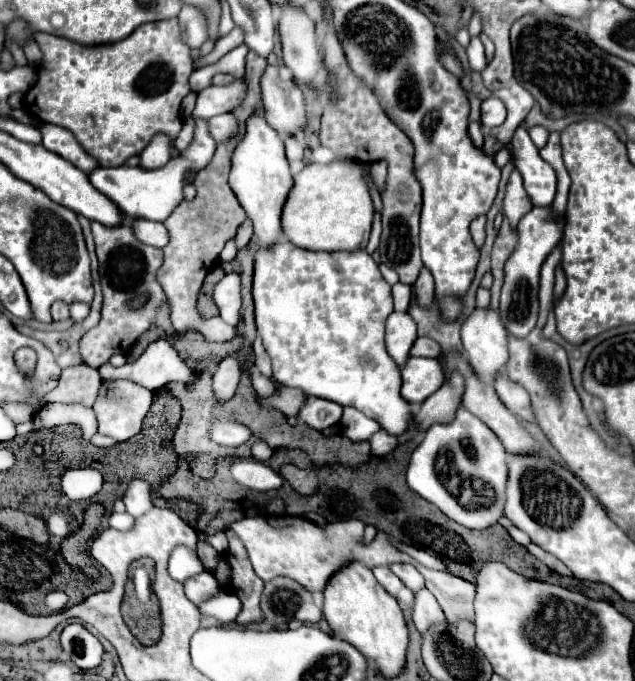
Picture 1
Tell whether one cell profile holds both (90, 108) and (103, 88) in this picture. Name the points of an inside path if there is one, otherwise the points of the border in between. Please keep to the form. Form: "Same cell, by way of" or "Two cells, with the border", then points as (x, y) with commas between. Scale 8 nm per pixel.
Same cell, by way of (87, 102)

